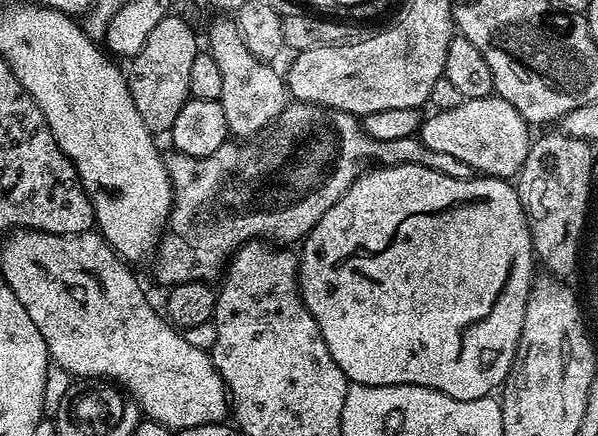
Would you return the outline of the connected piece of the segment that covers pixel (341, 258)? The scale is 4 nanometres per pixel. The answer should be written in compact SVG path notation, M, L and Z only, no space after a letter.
M398 164L392 168L375 166L362 176L355 177L355 181L348 186L341 199L329 206L329 210L325 210L325 214L316 222L313 230L307 233L301 247L303 252L298 253L299 292L309 314L313 314L321 330L321 338L325 338L329 346L329 354L333 354L333 362L341 366L351 384L412 384L432 388L458 400L476 400L482 396L490 396L506 384L507 375L512 372L515 364L515 354L519 351L521 326L525 322L525 306L537 276L537 260L531 246L531 231L521 210L514 183L497 176L482 174L470 180L449 178L449 174L429 170L429 166L420 164Z

